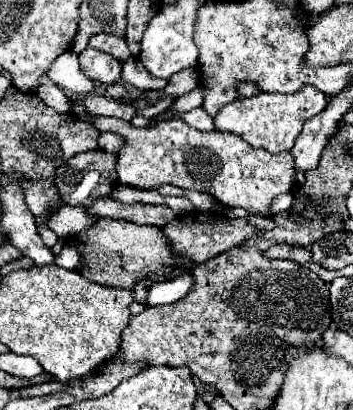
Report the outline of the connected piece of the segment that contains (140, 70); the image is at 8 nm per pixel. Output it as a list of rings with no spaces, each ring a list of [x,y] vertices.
[[[131,56],[122,63],[122,81],[140,87],[140,89],[164,89],[166,81],[164,79],[152,79],[152,75],[142,67],[142,63],[137,57]]]

